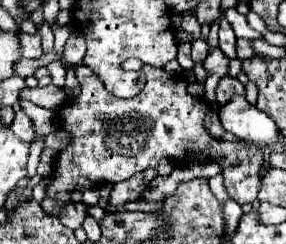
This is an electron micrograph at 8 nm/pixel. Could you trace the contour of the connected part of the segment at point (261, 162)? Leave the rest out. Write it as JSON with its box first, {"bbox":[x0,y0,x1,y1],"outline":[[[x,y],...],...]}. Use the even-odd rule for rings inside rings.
{"bbox":[41,64,265,216],"outline":[[[143,64],[143,72],[145,72],[145,88],[133,96],[133,98],[117,98],[111,92],[107,92],[103,88],[103,84],[99,82],[99,78],[87,68],[87,66],[77,66],[75,74],[77,80],[81,84],[81,94],[69,102],[67,106],[63,106],[59,110],[59,126],[71,134],[71,142],[65,150],[59,152],[57,156],[57,164],[55,164],[55,176],[47,188],[47,194],[41,202],[41,208],[45,208],[45,212],[49,212],[51,216],[61,216],[63,208],[67,206],[67,202],[61,202],[57,198],[59,192],[73,192],[73,190],[83,190],[85,188],[95,188],[97,184],[117,184],[123,182],[127,178],[131,178],[137,172],[143,172],[147,168],[155,168],[163,158],[169,160],[177,160],[177,162],[217,162],[221,166],[221,174],[223,174],[223,182],[225,182],[225,190],[229,194],[229,198],[233,198],[239,204],[245,202],[253,202],[257,198],[257,188],[261,188],[261,170],[265,166],[265,156],[261,148],[255,148],[251,144],[245,142],[227,142],[221,138],[213,138],[207,128],[205,128],[205,118],[209,116],[209,106],[205,100],[195,98],[187,92],[187,80],[181,74],[169,74],[163,68],[153,68],[149,64]],[[127,122],[137,122],[143,126],[143,146],[131,146],[131,136],[123,134],[121,130],[117,132],[119,124],[127,124]]]}

